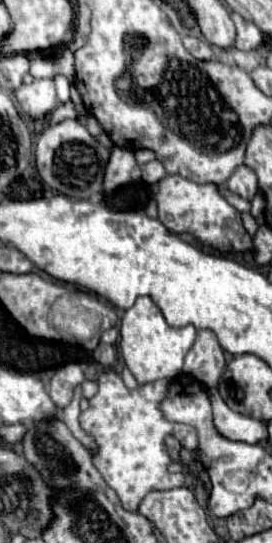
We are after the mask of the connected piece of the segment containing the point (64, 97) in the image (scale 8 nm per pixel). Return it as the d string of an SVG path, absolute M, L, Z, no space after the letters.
M57 75L53 81L57 85L57 97L59 97L59 101L67 103L69 101L69 81L63 75Z

